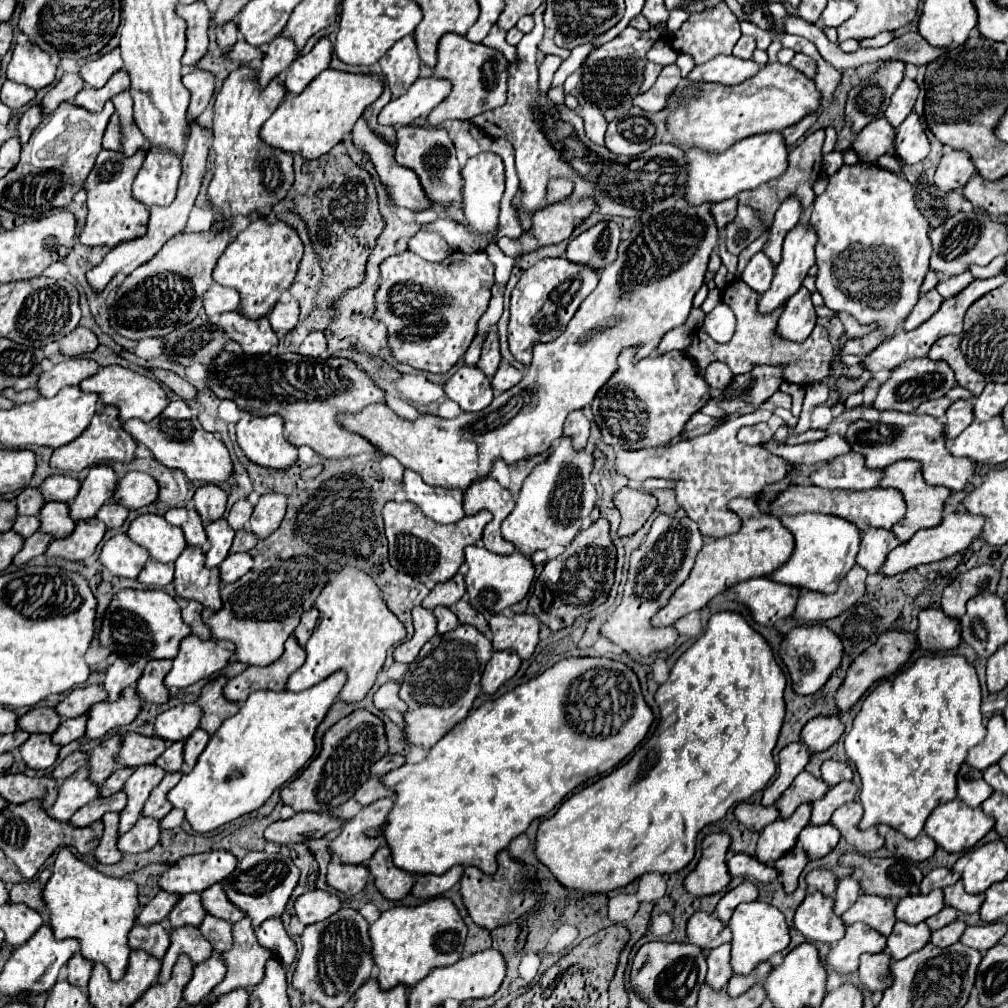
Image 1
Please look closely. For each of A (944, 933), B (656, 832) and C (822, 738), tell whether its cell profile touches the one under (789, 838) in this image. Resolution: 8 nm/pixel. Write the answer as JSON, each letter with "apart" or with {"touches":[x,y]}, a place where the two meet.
{"A":"apart","B":"apart","C":"apart"}

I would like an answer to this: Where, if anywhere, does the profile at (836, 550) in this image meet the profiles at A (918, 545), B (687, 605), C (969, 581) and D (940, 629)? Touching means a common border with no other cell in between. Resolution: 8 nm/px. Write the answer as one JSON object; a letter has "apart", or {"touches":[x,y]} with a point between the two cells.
{"A":"apart","B":{"touches":[792,549]},"C":"apart","D":"apart"}

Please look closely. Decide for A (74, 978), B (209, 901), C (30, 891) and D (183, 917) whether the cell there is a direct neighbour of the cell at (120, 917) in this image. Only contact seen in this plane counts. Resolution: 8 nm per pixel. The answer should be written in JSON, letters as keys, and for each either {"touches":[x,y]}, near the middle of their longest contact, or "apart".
{"A":{"touches":[85,958]},"B":"apart","C":{"touches":[42,899]},"D":"apart"}

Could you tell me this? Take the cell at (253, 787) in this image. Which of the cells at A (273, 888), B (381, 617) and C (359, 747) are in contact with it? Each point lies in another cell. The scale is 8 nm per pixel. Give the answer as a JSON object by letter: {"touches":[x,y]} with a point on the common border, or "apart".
{"A":"apart","B":{"touches":[321,681]},"C":{"touches":[298,773]}}

